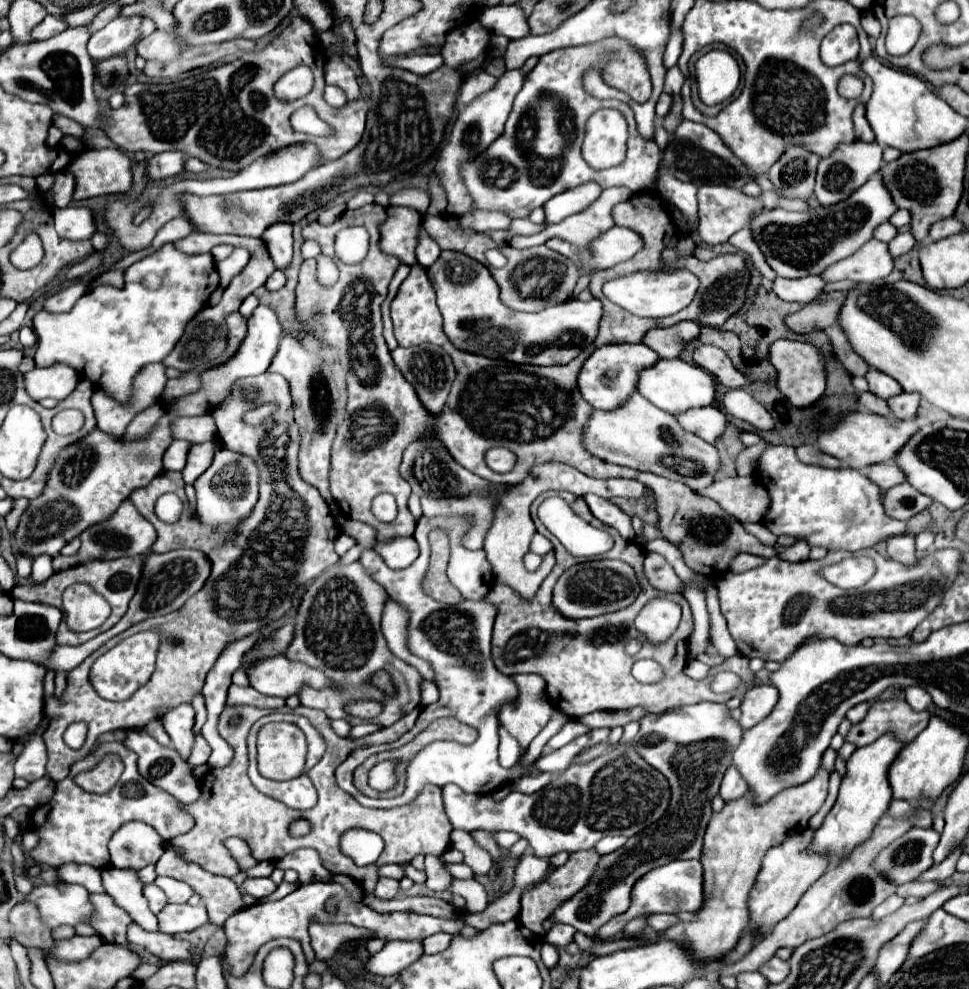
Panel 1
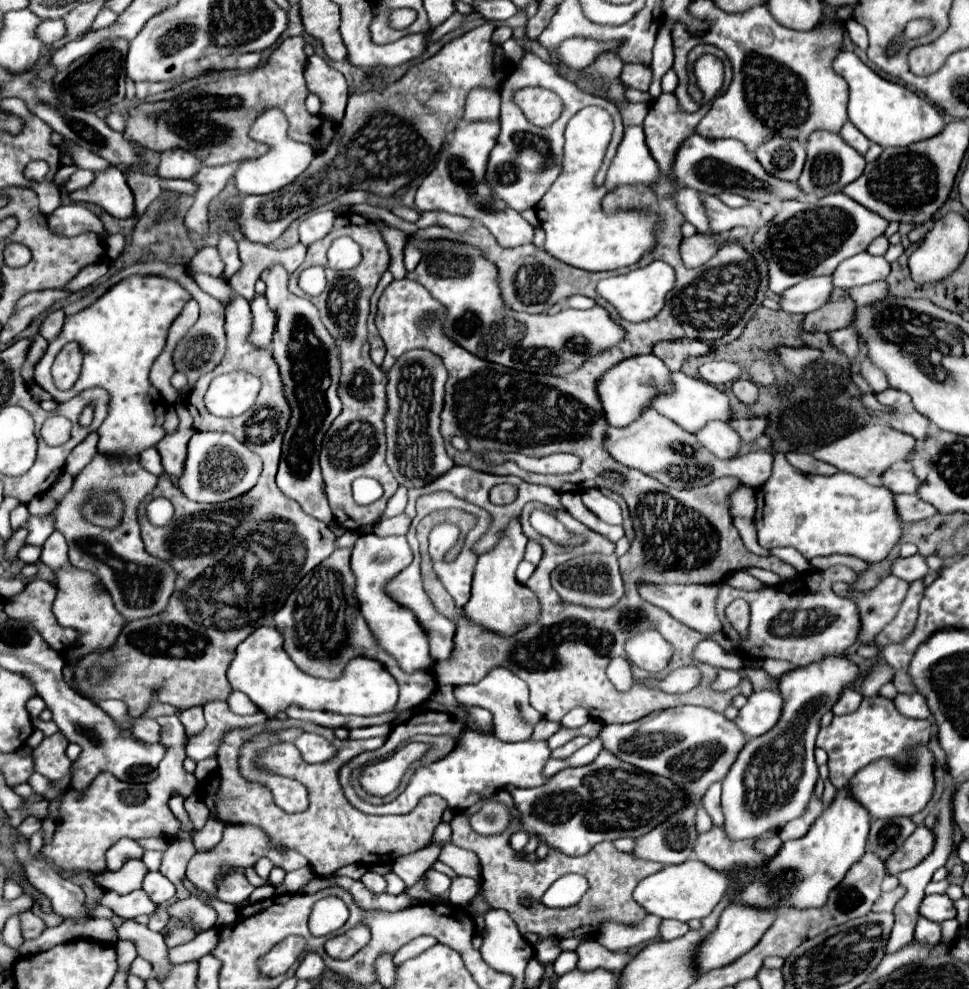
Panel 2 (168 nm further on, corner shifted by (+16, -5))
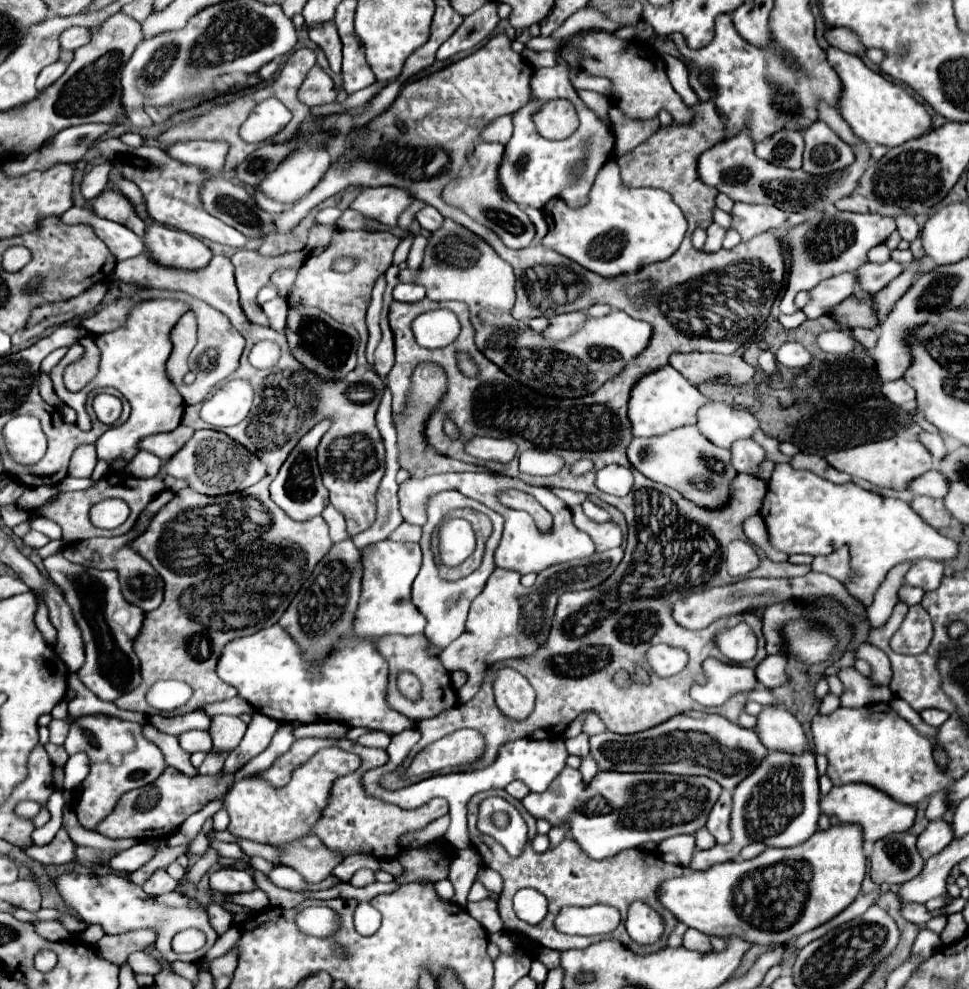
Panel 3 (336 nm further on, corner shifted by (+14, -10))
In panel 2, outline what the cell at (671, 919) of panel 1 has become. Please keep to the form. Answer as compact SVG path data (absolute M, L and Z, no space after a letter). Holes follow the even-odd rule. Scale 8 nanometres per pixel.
M664 920L660 926L660 936L664 940L674 940L684 936L690 930L690 926L686 922L678 922L678 920Z

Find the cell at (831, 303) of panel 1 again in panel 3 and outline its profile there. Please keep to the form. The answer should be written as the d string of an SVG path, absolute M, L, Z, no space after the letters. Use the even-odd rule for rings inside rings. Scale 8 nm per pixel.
M856 291L850 297L846 297L846 301L838 303L834 307L834 311L830 313L830 317L846 329L856 329L856 327L866 327L866 329L874 329L878 325L874 311L872 311L872 295L866 291Z

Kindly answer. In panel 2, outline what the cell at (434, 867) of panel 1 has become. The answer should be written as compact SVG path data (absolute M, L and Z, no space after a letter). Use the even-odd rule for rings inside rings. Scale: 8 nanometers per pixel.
M430 870L430 872L426 874L426 886L428 886L428 890L434 892L434 894L438 894L438 896L442 896L442 894L448 892L450 882L452 882L452 880L450 880L448 876L444 876L444 874L436 872L436 870Z

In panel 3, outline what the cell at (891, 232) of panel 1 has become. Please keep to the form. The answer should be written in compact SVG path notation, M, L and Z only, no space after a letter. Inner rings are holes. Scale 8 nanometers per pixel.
M882 243L882 245L876 245L876 247L870 249L868 259L870 259L872 263L884 263L884 261L890 259L890 249L888 249L884 243Z

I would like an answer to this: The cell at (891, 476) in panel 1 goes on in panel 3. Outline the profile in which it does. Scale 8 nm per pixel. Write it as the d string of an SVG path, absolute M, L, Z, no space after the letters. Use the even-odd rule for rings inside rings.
M928 471L928 473L916 477L914 481L908 483L908 489L914 495L928 495L928 497L934 497L934 499L944 497L946 495L946 487L948 487L948 481L938 471Z

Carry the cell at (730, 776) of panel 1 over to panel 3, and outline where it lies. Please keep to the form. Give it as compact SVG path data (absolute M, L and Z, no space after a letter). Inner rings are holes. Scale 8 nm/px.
M722 789L718 801L714 803L710 817L708 817L708 831L716 837L718 843L726 843L730 841L730 829L728 829L728 821L730 821L730 805L732 805L732 793Z

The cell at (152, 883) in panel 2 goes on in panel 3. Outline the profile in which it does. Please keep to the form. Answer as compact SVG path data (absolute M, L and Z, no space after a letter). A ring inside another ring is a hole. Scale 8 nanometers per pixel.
M160 869L158 873L154 873L154 877L150 877L150 879L146 881L146 885L144 885L142 889L144 889L146 895L158 897L158 895L164 895L164 893L174 891L176 885L178 885L178 883L176 883L164 869Z

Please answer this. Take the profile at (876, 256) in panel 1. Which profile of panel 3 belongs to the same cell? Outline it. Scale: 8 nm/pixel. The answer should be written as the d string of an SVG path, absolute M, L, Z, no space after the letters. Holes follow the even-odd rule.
M892 259L886 263L864 263L854 273L858 279L858 287L862 291L876 293L884 285L888 285L894 277L898 277L902 273L902 265L898 265Z

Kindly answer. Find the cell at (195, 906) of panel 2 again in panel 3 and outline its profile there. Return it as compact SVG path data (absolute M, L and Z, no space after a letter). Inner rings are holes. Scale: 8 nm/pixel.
M210 903L208 907L206 907L206 913L208 913L208 917L210 917L210 925L214 927L214 931L218 933L218 935L222 935L224 931L228 931L228 927L232 925L232 915L224 909L224 907L220 907L218 903Z

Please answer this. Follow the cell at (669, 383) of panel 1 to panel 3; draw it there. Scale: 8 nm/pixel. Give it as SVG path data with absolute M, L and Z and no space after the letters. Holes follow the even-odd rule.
M708 401L696 413L698 431L714 445L728 449L736 439L752 437L760 429L756 417L746 409L734 409L720 401Z

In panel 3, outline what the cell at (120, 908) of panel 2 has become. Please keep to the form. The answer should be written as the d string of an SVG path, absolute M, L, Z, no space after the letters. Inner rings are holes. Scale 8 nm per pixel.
M62 875L56 879L56 887L62 895L62 899L76 909L76 913L88 923L98 923L104 927L106 933L124 933L124 931L132 931L132 929L142 929L142 927L154 927L158 931L158 939L156 939L156 947L162 951L162 955L168 961L198 961L206 955L206 951L214 945L214 941L218 939L218 935L214 933L214 929L208 923L208 915L206 909L202 905L198 905L194 899L188 899L186 895L174 891L174 893L166 893L162 897L146 897L146 893L132 885L130 881L126 881L126 875L100 875L100 877L90 877L90 875ZM188 927L196 927L200 931L204 931L206 935L206 945L204 949L196 951L196 953L186 953L186 955L176 955L170 949L170 941L172 937Z

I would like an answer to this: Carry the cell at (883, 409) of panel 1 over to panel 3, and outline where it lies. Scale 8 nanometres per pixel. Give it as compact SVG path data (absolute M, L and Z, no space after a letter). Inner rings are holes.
M922 431L918 439L920 439L920 443L924 443L926 449L928 449L934 457L938 457L938 459L942 459L942 457L948 453L946 447L944 447L942 437L940 437L938 433L926 433L926 431Z

